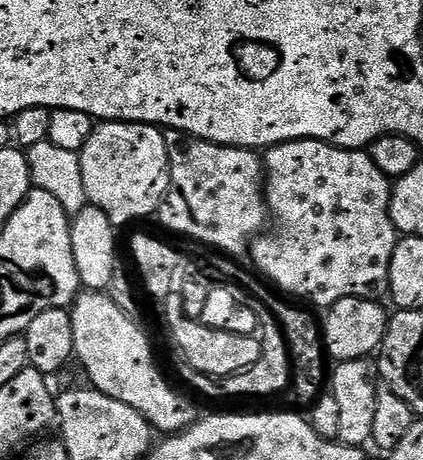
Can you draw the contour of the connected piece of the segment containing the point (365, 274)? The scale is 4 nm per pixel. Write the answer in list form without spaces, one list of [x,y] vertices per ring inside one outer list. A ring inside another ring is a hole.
[[[297,136],[293,142],[291,139],[277,146],[269,146],[263,155],[262,161],[264,163],[264,202],[268,205],[271,221],[274,223],[274,226],[276,222],[276,230],[280,234],[261,232],[252,239],[250,255],[252,254],[253,264],[261,270],[259,273],[277,291],[283,292],[289,299],[299,300],[301,303],[307,304],[312,308],[317,308],[316,306],[330,308],[338,300],[346,300],[347,298],[387,299],[390,294],[388,289],[390,264],[392,263],[394,248],[398,241],[398,231],[396,225],[392,223],[392,217],[390,216],[393,183],[378,168],[378,164],[374,164],[374,160],[370,155],[364,150],[344,150],[340,146],[331,146],[328,142],[319,142],[313,138]]]

